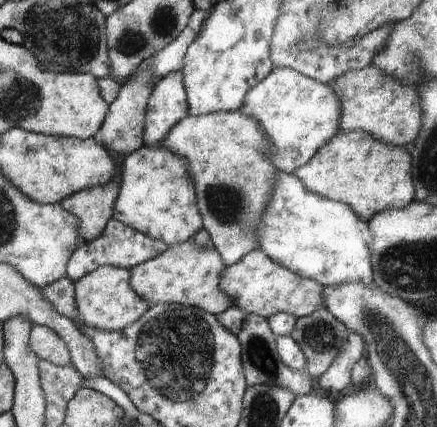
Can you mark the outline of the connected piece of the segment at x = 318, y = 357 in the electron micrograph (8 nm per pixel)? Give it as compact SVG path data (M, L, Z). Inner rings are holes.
M322 306L307 317L296 318L296 327L290 333L307 358L306 370L312 377L321 377L334 363L336 357L344 351L349 341L349 329L340 319L336 318L327 308Z

